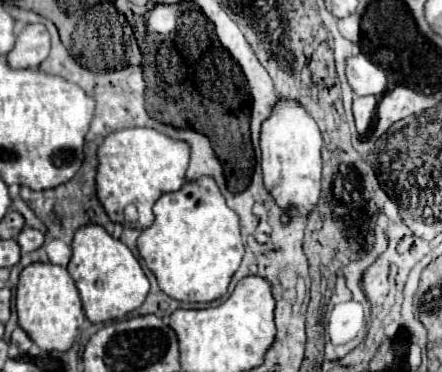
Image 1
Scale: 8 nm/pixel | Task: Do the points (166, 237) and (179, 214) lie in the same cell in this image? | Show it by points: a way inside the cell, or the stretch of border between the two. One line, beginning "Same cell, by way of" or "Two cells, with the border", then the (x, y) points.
Same cell, by way of (172, 226)

